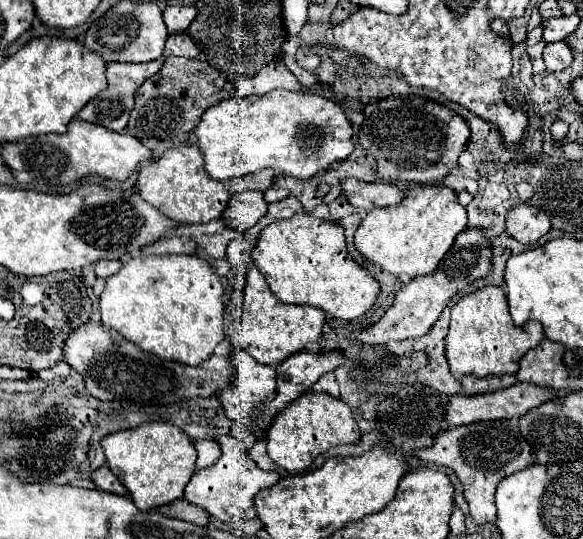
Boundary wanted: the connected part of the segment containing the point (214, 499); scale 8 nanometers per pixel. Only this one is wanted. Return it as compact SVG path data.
M219 436L217 442L221 446L221 458L213 466L193 474L189 486L185 488L185 498L197 504L199 508L207 510L219 522L251 520L257 516L253 504L255 494L277 484L281 476L277 472L265 472L257 468L257 464L247 456L247 450L233 436Z

